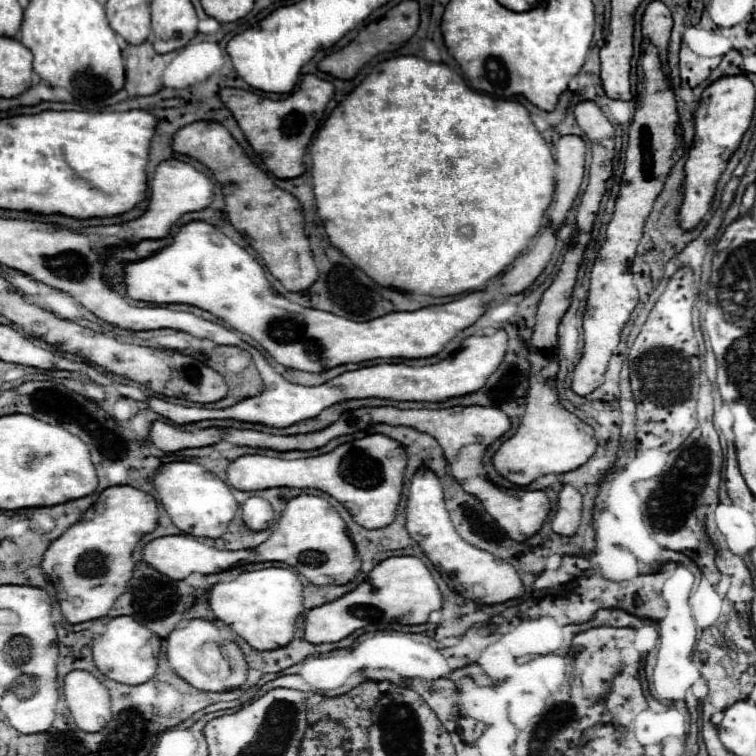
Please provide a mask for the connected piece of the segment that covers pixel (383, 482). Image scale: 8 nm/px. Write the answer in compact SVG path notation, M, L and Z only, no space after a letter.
M369 434L361 440L347 442L337 446L333 452L313 456L313 458L301 458L301 460L283 460L263 454L247 454L237 460L233 460L227 468L227 482L237 490L265 490L275 486L289 486L289 488L317 488L321 492L327 492L337 502L341 502L353 516L353 520L363 528L385 528L393 522L397 504L401 500L401 488L403 488L403 470L405 470L405 450L395 440L389 440L381 434Z

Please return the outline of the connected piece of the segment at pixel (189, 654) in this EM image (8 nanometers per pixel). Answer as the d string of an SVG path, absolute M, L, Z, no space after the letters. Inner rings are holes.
M189 620L187 626L175 628L167 638L167 662L177 676L199 690L223 692L239 688L245 682L247 662L235 642L221 640L221 632L207 620Z

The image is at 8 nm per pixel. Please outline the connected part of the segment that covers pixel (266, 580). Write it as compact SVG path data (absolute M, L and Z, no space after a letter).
M263 568L239 574L231 582L219 582L209 592L211 610L231 626L251 648L275 650L291 642L295 620L303 612L301 580L289 568Z

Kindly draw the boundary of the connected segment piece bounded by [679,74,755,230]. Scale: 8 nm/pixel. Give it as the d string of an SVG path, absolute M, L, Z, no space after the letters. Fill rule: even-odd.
M743 74L723 76L709 88L705 88L705 92L701 94L701 102L695 110L695 140L689 150L689 158L685 162L685 196L679 210L683 230L693 230L709 212L711 208L709 200L713 200L715 196L717 180L725 170L733 152L739 148L741 138L753 118L753 110L755 110L755 88L751 80Z

